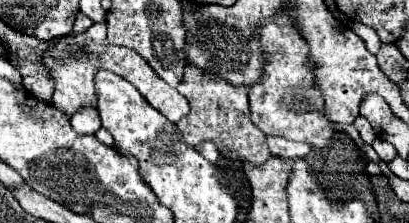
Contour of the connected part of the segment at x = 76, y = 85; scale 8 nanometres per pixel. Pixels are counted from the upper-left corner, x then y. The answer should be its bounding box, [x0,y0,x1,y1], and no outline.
[41,21,189,123]

